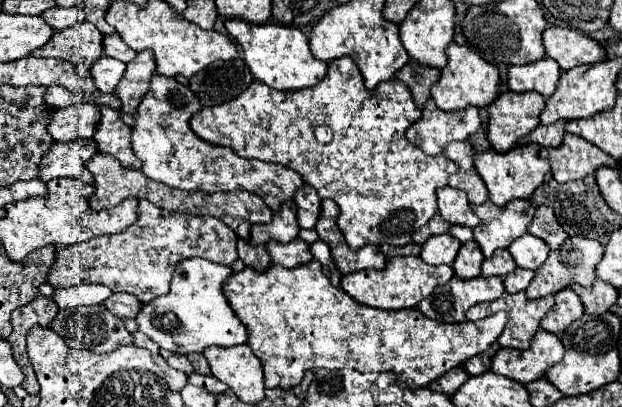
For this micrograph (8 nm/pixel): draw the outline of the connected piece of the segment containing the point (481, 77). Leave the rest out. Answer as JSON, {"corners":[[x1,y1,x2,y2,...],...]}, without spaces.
{"corners":[[450,44,446,48,448,64,442,68,440,80,432,88,432,98,440,110,462,110,466,106,486,108,500,94,500,74,498,68,482,60,472,48]]}

